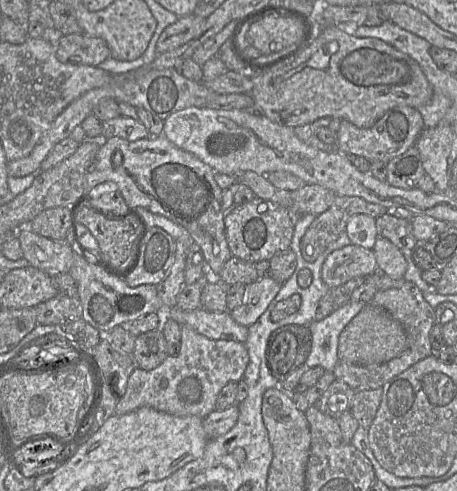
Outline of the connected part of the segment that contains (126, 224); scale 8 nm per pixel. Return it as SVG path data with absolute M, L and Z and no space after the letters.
M81 206L77 221L85 226L98 243L100 255L116 271L122 272L130 263L141 226L134 216L121 220L109 220Z

